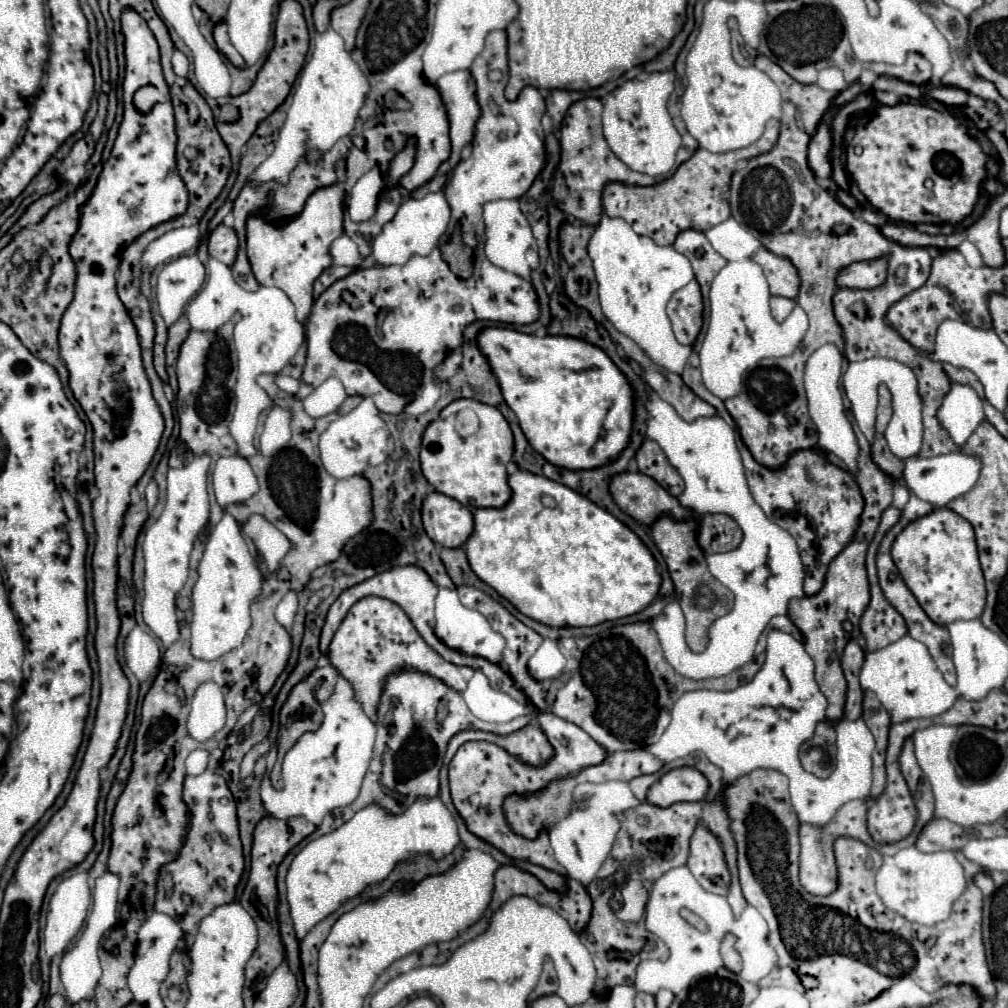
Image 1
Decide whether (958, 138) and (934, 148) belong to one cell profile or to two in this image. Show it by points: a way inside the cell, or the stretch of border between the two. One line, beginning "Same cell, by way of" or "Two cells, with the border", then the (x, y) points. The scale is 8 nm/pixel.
Same cell, by way of (941, 133)

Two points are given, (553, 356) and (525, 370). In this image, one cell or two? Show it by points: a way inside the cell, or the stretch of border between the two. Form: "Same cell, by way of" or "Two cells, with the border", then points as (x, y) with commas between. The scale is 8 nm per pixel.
Same cell, by way of (541, 364)

